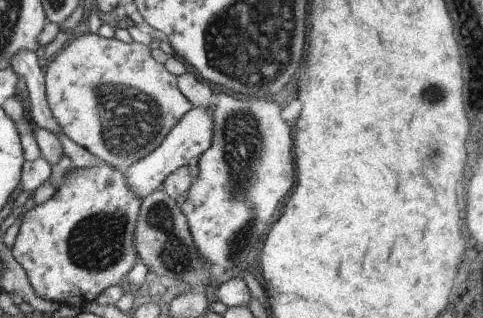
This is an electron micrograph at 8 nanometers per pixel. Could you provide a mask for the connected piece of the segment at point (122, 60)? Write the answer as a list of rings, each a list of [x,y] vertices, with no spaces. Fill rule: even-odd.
[[[86,34],[72,39],[43,65],[47,107],[61,133],[114,168],[123,169],[153,151],[171,127],[192,108],[177,89],[176,77],[165,69],[164,64],[153,60],[149,52],[150,49],[140,43],[126,44],[113,38]]]

